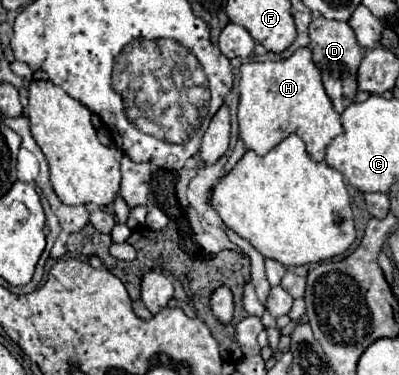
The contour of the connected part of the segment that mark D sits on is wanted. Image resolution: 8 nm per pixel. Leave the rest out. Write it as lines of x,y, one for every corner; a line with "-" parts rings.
315,16
309,24
309,48
313,52
313,62
321,70
323,86
333,102
333,108
341,114
355,98
357,94
357,68
361,58
365,56
365,48
361,48
355,40
355,34
347,22
339,20
327,20
323,16

